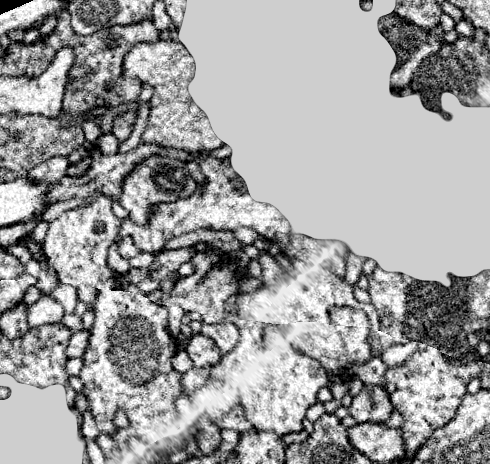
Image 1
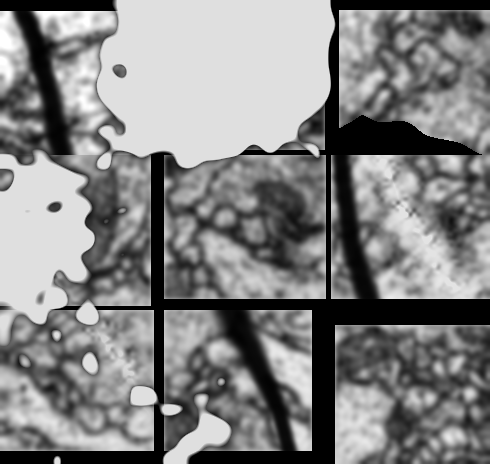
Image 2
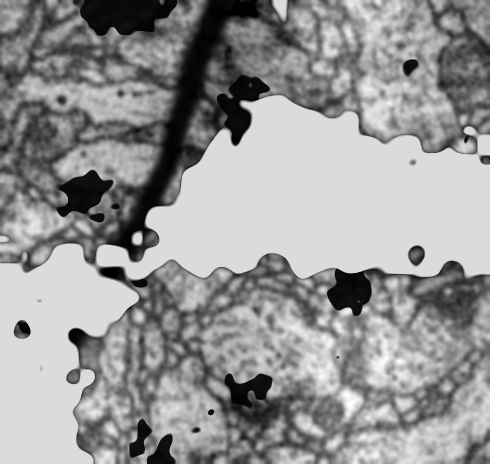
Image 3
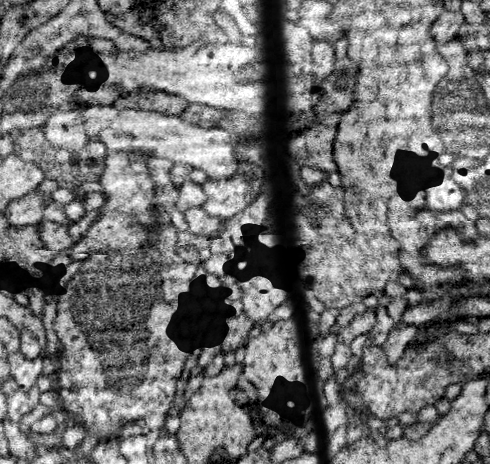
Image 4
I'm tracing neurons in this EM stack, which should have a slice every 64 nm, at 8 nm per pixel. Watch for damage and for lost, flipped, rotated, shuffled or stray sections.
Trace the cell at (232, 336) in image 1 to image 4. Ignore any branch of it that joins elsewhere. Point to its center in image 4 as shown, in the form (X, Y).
(237, 329)

